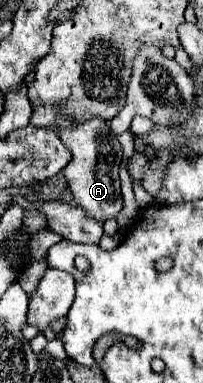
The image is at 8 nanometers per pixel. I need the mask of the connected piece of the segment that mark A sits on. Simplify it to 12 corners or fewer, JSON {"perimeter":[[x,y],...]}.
{"perimeter":[[109,122],[59,128],[63,174],[101,222],[123,208],[123,148]]}

